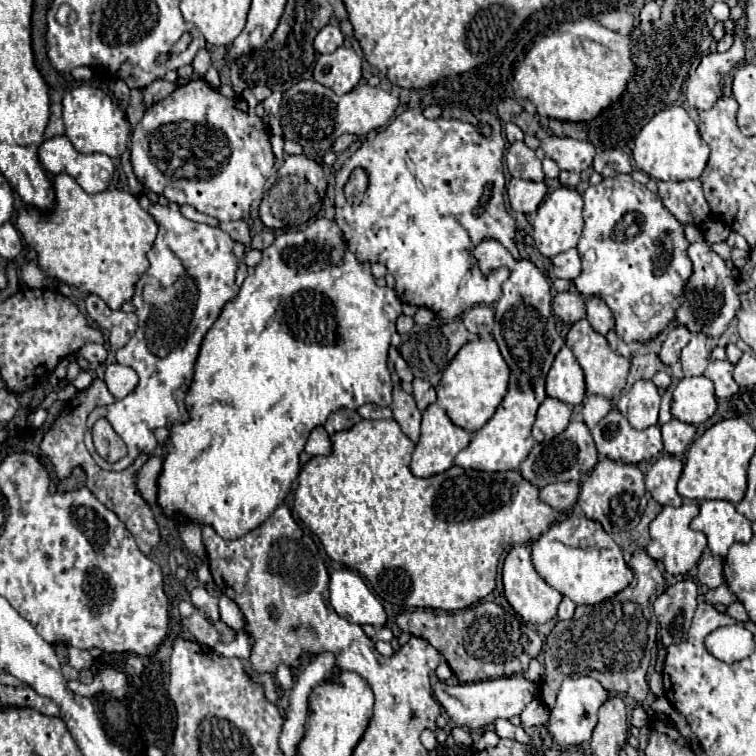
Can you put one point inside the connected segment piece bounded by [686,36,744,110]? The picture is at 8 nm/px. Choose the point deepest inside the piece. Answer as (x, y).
(704, 87)

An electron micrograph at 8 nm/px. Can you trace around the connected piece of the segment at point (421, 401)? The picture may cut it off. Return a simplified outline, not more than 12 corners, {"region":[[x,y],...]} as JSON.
{"region":[[414,378],[418,410],[436,402],[436,392],[428,380]]}

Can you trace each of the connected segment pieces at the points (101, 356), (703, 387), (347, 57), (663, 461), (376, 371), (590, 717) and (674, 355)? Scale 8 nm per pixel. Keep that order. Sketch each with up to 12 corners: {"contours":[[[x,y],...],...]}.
{"contours":[[[84,344],[75,358],[102,364],[108,356],[102,344]],[[706,376],[682,378],[672,416],[702,424],[716,412],[714,384]],[[340,46],[318,56],[312,78],[338,96],[362,78],[362,60]],[[658,458],[646,490],[658,504],[680,506],[676,482],[682,460]],[[318,218],[204,336],[156,502],[260,526],[388,406],[402,302]],[[580,676],[562,682],[548,732],[564,746],[588,742],[606,688]],[[686,326],[670,328],[664,336],[660,360],[678,362],[692,332]]]}

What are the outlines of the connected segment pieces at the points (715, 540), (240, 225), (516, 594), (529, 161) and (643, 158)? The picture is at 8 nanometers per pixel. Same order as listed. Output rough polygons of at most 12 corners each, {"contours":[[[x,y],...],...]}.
{"contours":[[[702,500],[690,528],[722,560],[752,538],[750,520],[726,500]],[[244,220],[222,222],[234,242],[250,248],[250,230]],[[514,546],[502,568],[504,596],[530,624],[556,616],[562,594]],[[524,142],[510,144],[506,166],[514,178],[544,180],[542,162]],[[682,106],[636,134],[632,160],[654,180],[700,178],[708,144]]]}

